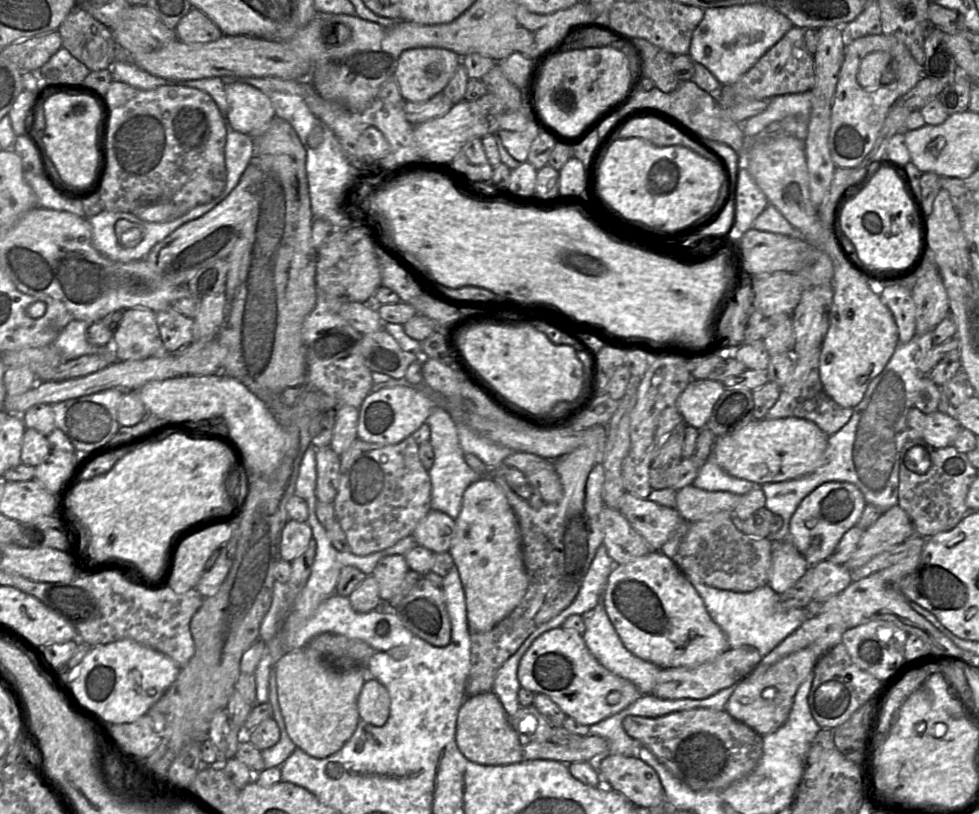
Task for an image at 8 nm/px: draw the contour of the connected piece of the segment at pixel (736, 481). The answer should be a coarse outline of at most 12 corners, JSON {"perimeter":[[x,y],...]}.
{"perimeter":[[714,461],[699,469],[693,485],[744,495],[758,487],[731,476]]}

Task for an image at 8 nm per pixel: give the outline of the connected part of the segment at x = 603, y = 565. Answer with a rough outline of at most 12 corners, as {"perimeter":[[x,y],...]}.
{"perimeter":[[604,544],[572,604],[540,625],[508,659],[507,684],[519,690],[521,658],[543,633],[571,615],[593,610],[602,600],[614,567]]}

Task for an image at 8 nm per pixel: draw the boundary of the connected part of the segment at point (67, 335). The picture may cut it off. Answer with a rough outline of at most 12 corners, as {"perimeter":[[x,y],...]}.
{"perimeter":[[71,320],[53,346],[62,362],[105,351],[88,341],[90,324]]}

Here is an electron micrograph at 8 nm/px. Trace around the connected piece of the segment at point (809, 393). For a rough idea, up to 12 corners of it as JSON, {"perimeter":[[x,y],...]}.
{"perimeter":[[821,349],[794,369],[764,419],[796,417],[828,436],[853,408],[826,394],[819,375]]}

